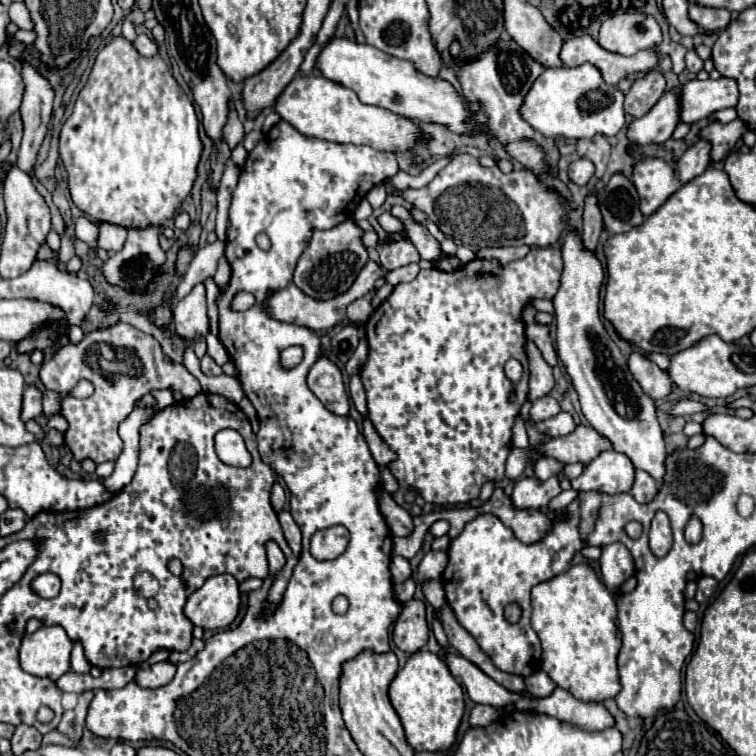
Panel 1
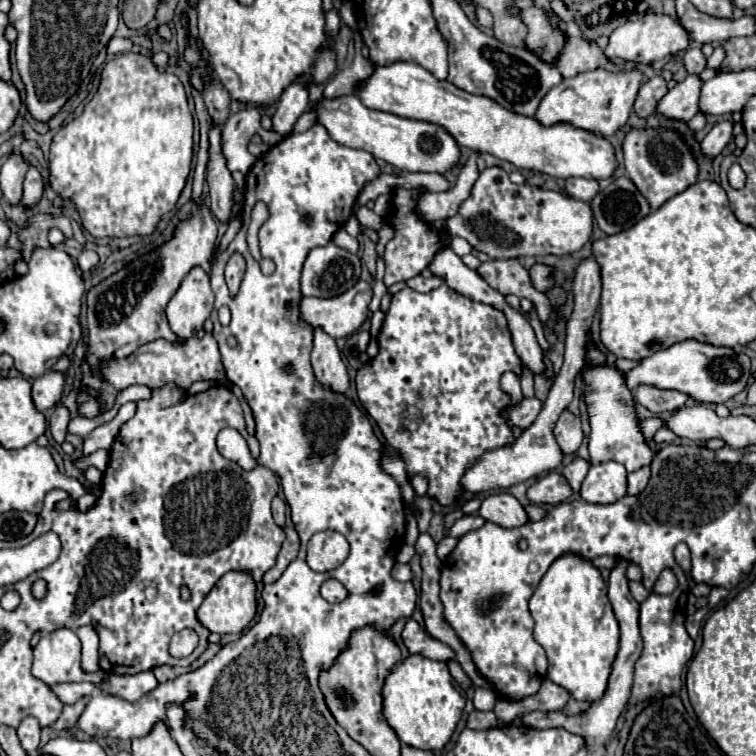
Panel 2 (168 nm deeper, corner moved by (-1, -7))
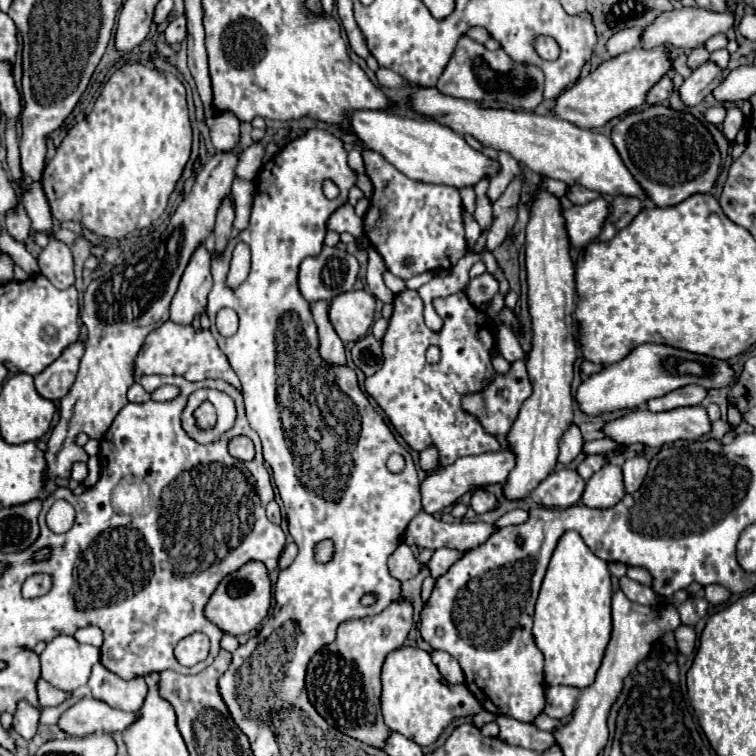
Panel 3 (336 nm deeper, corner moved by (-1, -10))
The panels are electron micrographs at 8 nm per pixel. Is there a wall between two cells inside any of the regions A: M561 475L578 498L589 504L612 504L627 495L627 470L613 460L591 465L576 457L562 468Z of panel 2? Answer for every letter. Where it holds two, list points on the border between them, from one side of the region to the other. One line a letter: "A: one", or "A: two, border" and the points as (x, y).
A: two, border (590, 464), (587, 474), (581, 481), (577, 495)

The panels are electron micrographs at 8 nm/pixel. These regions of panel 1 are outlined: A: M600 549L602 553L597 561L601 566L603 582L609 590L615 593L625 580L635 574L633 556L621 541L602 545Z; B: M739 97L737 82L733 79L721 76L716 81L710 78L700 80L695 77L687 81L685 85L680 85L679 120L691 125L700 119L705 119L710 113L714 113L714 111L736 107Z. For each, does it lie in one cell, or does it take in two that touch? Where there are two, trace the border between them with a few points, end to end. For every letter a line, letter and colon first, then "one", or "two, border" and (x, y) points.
A: one
B: one

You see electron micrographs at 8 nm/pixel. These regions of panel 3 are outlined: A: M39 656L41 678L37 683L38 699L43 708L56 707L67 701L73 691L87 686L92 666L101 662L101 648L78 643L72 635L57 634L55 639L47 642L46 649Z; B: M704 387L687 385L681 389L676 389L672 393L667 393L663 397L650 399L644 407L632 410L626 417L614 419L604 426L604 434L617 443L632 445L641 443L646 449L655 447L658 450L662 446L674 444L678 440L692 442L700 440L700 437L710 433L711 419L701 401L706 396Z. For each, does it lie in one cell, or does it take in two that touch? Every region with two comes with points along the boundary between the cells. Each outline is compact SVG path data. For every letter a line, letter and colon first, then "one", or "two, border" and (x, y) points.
A: two, border (40, 678), (57, 688), (66, 690), (70, 694)
B: two, border (700, 405), (678, 406), (657, 412), (644, 407)

